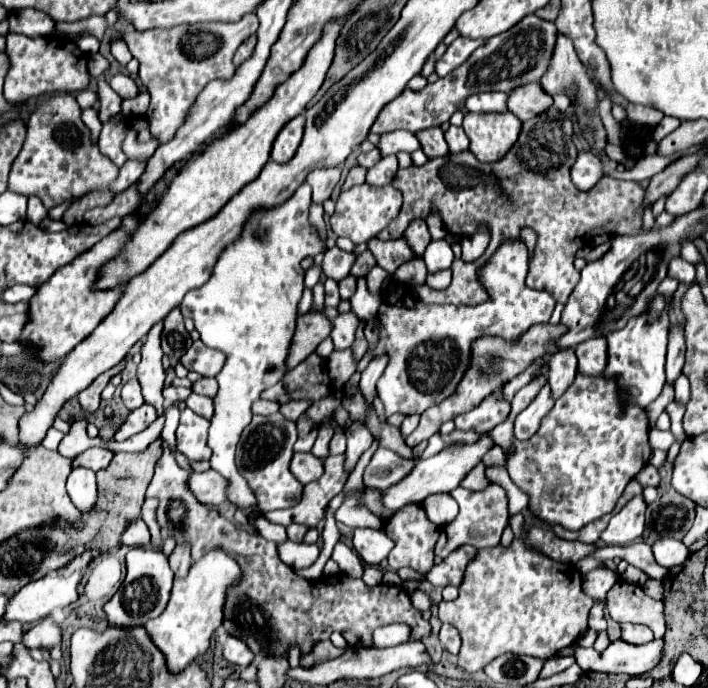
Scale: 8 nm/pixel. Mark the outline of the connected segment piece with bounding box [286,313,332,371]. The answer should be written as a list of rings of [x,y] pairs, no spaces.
[[[306,313],[296,319],[296,333],[292,337],[290,353],[286,359],[288,371],[302,363],[322,339],[326,339],[332,331],[332,323],[322,313]]]

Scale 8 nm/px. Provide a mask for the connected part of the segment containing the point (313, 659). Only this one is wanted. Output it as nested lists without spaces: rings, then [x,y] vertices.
[[[320,641],[312,647],[312,651],[308,655],[302,655],[300,657],[300,665],[304,667],[310,667],[310,665],[316,665],[316,663],[322,663],[322,661],[330,661],[334,657],[338,657],[340,653],[344,653],[346,649],[340,649],[340,647],[334,647],[330,641]]]

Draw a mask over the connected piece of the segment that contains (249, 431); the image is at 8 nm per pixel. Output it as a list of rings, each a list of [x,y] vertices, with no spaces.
[[[280,411],[268,417],[254,415],[250,425],[240,435],[240,443],[236,447],[236,467],[240,475],[248,481],[250,489],[256,495],[258,507],[264,513],[274,509],[288,509],[300,501],[304,485],[296,481],[296,477],[288,469],[294,441],[296,441],[296,423],[286,419]]]

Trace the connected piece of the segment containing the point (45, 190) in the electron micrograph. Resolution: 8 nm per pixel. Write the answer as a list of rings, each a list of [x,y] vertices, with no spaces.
[[[54,95],[38,103],[26,121],[26,141],[12,163],[8,189],[20,195],[36,195],[46,209],[60,205],[68,197],[82,197],[90,191],[108,191],[118,167],[100,155],[98,145],[90,143],[90,131],[80,121],[80,105],[72,95]]]

